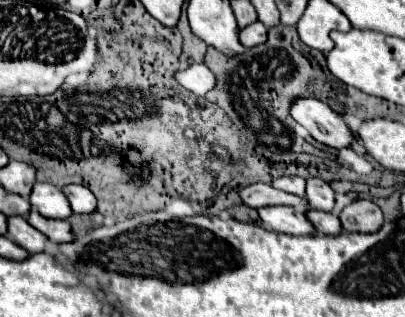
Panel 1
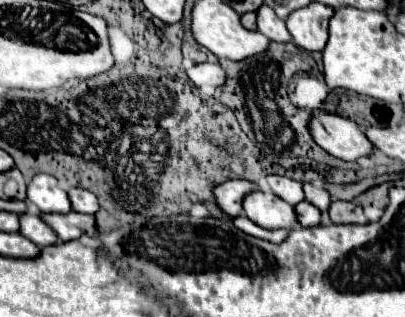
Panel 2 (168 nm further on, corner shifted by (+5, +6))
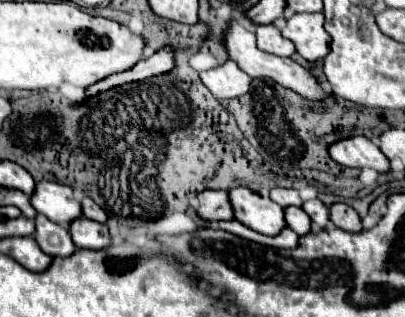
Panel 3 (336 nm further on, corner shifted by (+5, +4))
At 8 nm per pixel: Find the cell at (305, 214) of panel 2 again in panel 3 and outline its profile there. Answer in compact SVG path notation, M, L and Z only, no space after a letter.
M287 207L285 221L287 221L287 227L291 227L297 235L307 235L311 231L311 219L301 207Z

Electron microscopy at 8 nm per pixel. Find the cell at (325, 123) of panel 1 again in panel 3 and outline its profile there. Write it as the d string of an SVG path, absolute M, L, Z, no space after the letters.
M361 135L333 143L329 147L329 155L339 165L345 165L345 167L357 167L357 169L371 167L379 173L389 171L389 159L381 153L377 145L373 145L373 141Z

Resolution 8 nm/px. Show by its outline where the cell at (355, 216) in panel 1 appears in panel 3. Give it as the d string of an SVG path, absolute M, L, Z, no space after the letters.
M335 203L329 207L331 211L331 221L335 223L335 227L343 229L343 231L361 231L361 219L357 215L357 211L345 203Z

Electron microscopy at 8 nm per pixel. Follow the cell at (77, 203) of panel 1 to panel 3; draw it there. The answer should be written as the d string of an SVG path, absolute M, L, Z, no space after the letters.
M83 199L81 201L81 205L83 205L83 215L87 217L87 219L93 219L93 221L97 221L97 223L105 223L107 221L107 211L103 211L93 199Z

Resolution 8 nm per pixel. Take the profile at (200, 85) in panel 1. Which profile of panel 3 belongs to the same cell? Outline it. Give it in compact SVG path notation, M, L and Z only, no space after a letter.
M227 61L217 69L203 71L201 81L217 99L241 97L249 91L251 85L251 77L245 71L241 71L235 61Z

